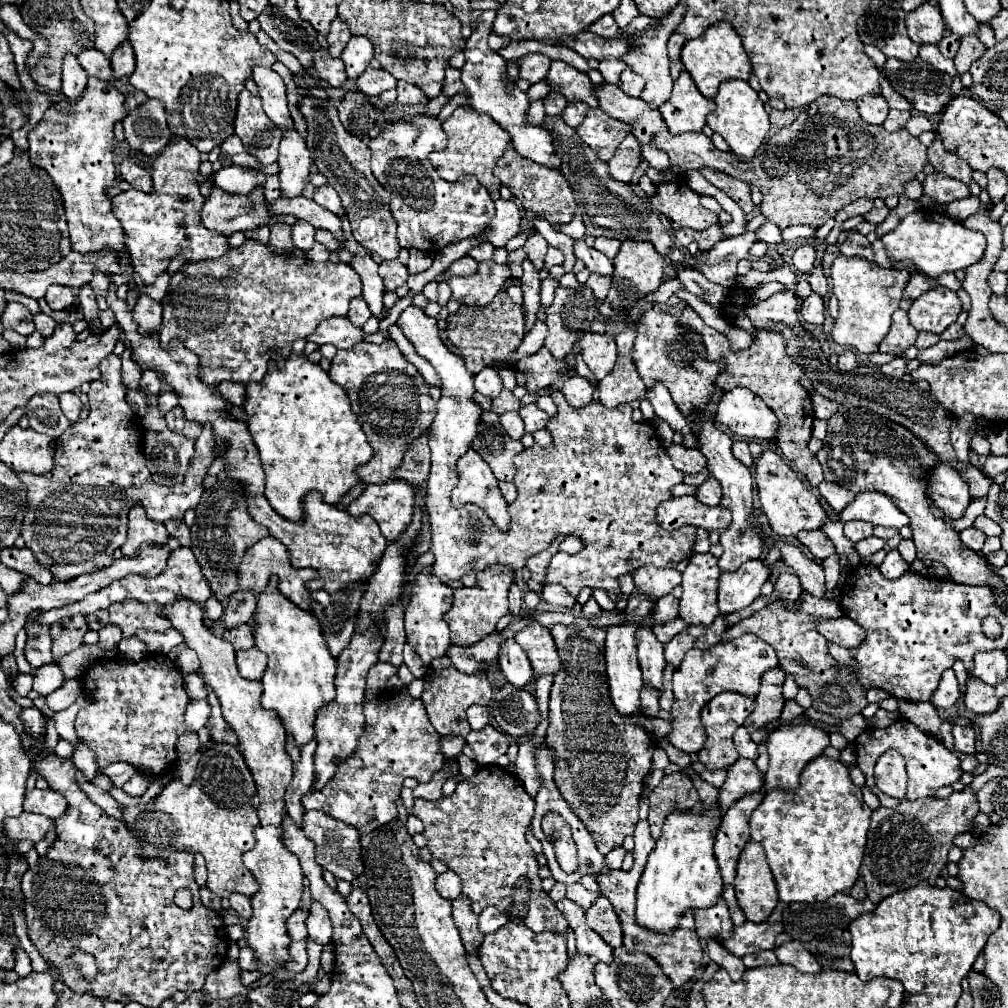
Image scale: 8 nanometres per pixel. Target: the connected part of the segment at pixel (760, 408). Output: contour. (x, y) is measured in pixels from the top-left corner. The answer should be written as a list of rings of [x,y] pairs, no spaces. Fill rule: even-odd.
[[[747,388],[725,392],[715,418],[737,436],[759,440],[777,438],[777,416],[773,416],[773,412],[765,408],[765,402],[761,402]]]

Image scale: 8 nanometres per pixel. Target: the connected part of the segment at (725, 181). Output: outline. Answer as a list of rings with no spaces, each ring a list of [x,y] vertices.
[[[703,168],[701,174],[703,174],[713,186],[717,186],[721,192],[725,192],[731,200],[735,200],[735,202],[743,208],[745,214],[749,214],[749,212],[755,208],[755,204],[753,204],[753,200],[751,200],[751,188],[749,188],[749,184],[745,184],[745,182],[741,182],[741,180],[735,180],[735,178],[727,176],[727,174],[715,172],[715,170],[711,170],[711,168]]]

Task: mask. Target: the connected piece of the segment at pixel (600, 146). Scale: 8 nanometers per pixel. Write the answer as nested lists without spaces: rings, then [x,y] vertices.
[[[591,108],[581,126],[577,128],[581,140],[589,148],[593,148],[599,158],[607,163],[629,132],[631,132],[629,124],[609,118],[601,108]]]

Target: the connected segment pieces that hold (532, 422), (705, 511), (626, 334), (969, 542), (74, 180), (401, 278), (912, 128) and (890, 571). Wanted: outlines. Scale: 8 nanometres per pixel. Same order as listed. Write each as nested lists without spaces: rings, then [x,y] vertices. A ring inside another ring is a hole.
[[[527,404],[527,406],[523,406],[523,408],[519,410],[519,416],[523,418],[523,422],[525,422],[525,432],[529,432],[529,434],[545,428],[545,424],[547,424],[547,420],[549,420],[549,416],[547,416],[541,408],[537,408],[537,404]]]
[[[695,496],[669,498],[657,506],[657,524],[665,530],[677,530],[681,526],[695,526],[705,530],[725,530],[731,522],[731,512],[723,506],[707,508]]]
[[[625,328],[621,334],[617,334],[615,340],[617,340],[617,364],[609,372],[609,376],[599,380],[597,386],[599,402],[607,408],[631,404],[633,400],[643,400],[647,390],[629,356],[635,342],[635,328]]]
[[[967,528],[967,530],[959,532],[959,538],[973,552],[981,552],[981,546],[985,542],[985,534],[981,530],[977,530],[977,528]]]
[[[91,76],[81,100],[53,104],[41,122],[29,132],[29,160],[49,172],[63,196],[71,248],[81,254],[113,248],[121,256],[121,272],[131,272],[123,228],[111,212],[111,200],[105,196],[105,188],[113,186],[117,178],[111,148],[113,126],[127,116],[123,104],[125,94],[121,94],[111,82]]]
[[[399,260],[381,262],[381,264],[379,264],[379,272],[381,272],[381,278],[385,280],[385,288],[387,288],[387,290],[399,288],[401,284],[405,284],[405,280],[407,280],[407,276],[409,276],[407,266],[401,264]]]
[[[913,114],[911,120],[905,124],[905,128],[909,130],[909,134],[919,136],[919,134],[923,134],[927,130],[933,130],[933,124],[929,122],[929,118],[925,114]]]
[[[891,550],[891,562],[883,562],[883,564],[879,566],[879,570],[881,570],[881,574],[883,574],[885,578],[895,580],[895,578],[899,578],[905,570],[909,570],[909,566],[907,566],[907,562],[901,558],[901,554],[899,554],[897,550]]]

